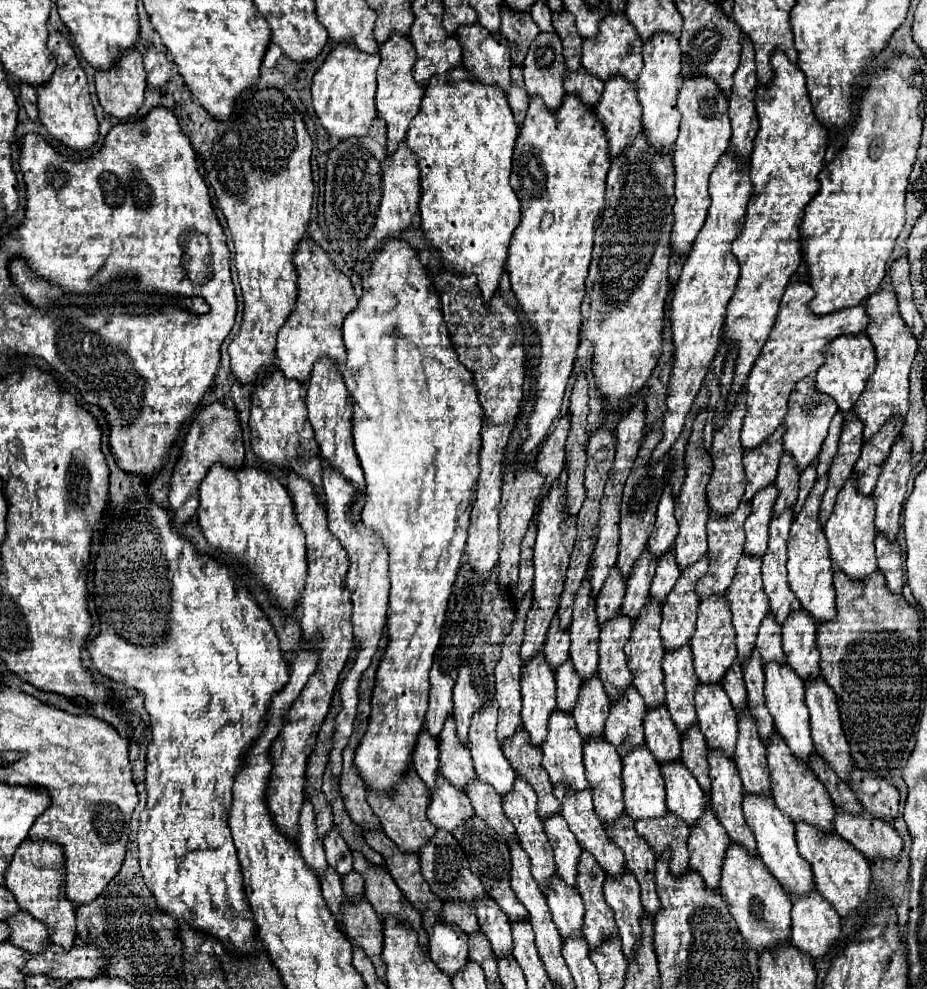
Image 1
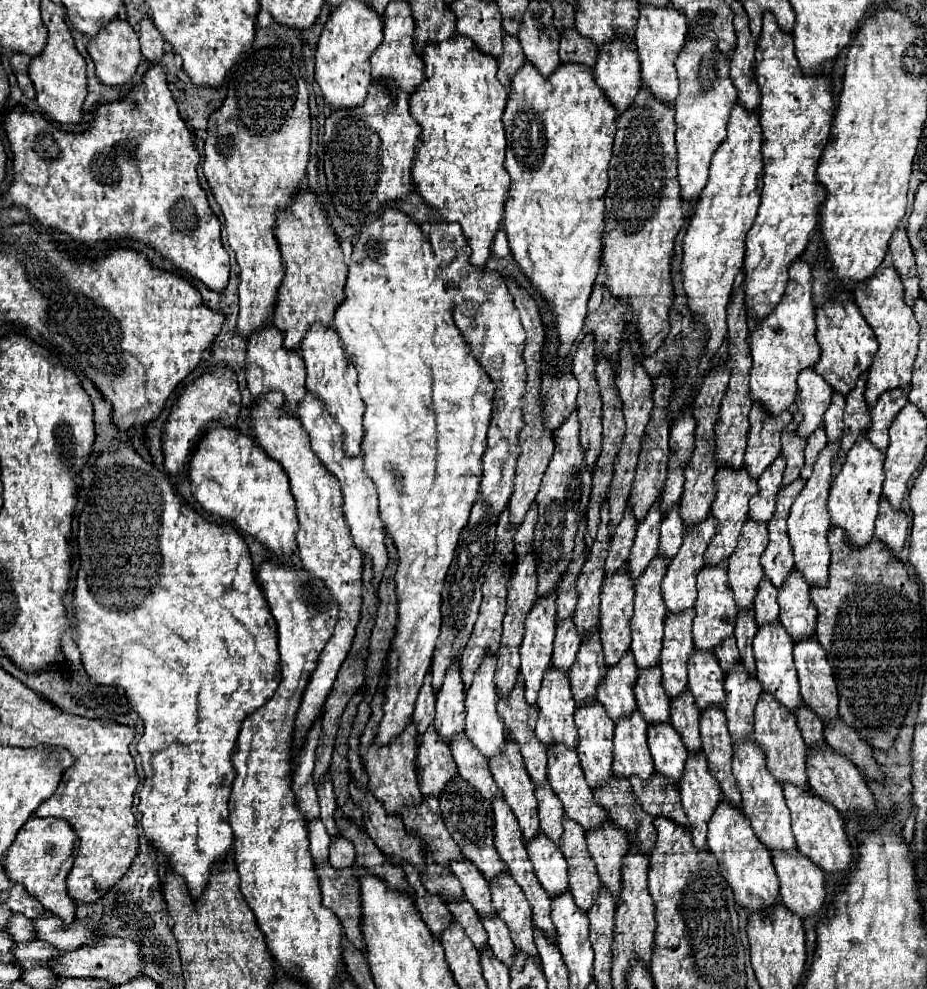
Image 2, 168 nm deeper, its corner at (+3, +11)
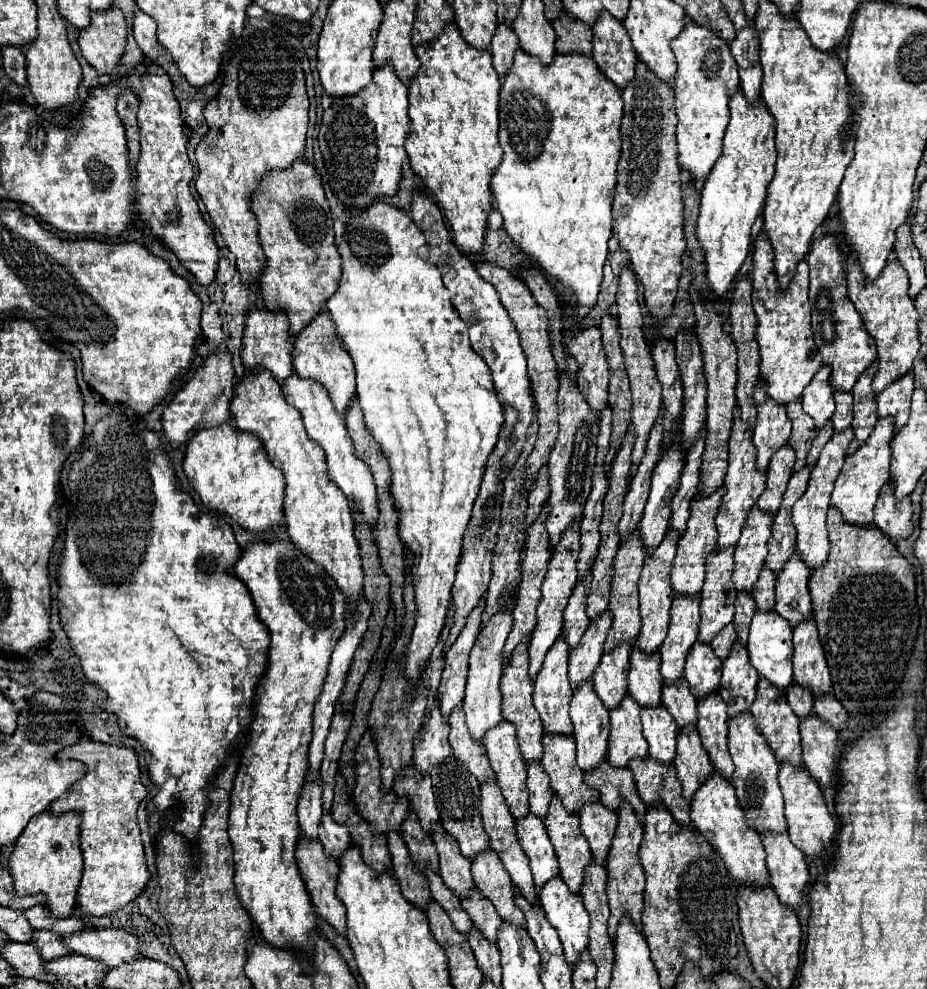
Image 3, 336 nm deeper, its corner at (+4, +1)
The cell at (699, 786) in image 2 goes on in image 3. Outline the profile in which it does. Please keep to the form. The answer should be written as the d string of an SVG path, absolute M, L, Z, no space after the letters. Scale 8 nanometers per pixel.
M695 727L693 731L679 731L677 759L673 765L677 769L677 779L683 785L683 799L691 803L697 789L709 779L709 775L713 775L711 761L707 751L701 747L701 739Z

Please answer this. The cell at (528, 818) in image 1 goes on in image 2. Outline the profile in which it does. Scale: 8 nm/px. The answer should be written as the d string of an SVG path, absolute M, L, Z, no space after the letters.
M506 735L506 745L502 747L500 757L494 757L494 761L490 761L490 769L496 785L502 791L502 797L506 799L520 823L524 839L534 839L540 831L534 783L530 781L520 749L518 745L514 745L514 739L510 735Z

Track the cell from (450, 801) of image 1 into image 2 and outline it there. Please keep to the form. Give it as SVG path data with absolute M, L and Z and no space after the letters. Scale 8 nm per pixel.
M428 727L418 745L416 773L424 797L428 795L438 797L446 783L458 775L450 745L438 737L434 727Z

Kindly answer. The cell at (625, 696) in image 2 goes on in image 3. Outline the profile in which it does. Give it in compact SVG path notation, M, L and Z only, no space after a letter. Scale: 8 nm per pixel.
M629 643L615 647L611 653L603 653L601 667L597 667L597 675L593 675L593 689L597 697L603 701L605 709L609 711L617 709L623 697L627 695L629 655L631 655Z

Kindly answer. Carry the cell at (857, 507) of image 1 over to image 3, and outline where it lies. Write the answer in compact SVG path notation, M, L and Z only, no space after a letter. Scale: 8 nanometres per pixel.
M893 419L877 421L873 435L865 441L863 447L859 447L853 455L845 459L845 465L835 481L835 489L831 495L831 505L837 507L843 513L843 521L857 527L869 527L873 525L873 507L879 497L881 487L889 479L889 459L891 459L891 443L893 439Z

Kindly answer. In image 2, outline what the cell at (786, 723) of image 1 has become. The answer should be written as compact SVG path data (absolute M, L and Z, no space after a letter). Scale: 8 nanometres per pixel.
M778 621L778 625L762 625L754 635L752 645L754 645L754 659L756 659L756 679L762 683L764 691L772 693L778 701L782 701L784 707L792 709L792 713L798 711L802 697L800 697L800 687L798 687L794 659L792 659L794 641L790 641L790 635L786 633L786 629L782 629L782 623Z

